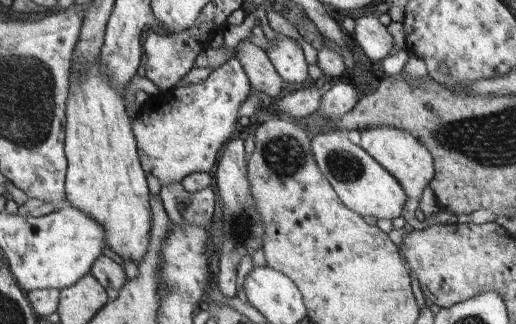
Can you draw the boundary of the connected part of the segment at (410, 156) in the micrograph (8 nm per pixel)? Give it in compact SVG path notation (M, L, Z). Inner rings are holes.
M374 127L362 131L361 144L363 149L367 149L369 153L388 173L396 178L396 181L402 186L406 194L406 202L402 207L400 215L404 217L415 230L423 230L426 228L426 221L420 222L415 217L415 212L419 207L419 202L423 192L431 184L431 180L435 178L435 163L430 152L416 139L410 135L408 131L395 129L394 127Z

